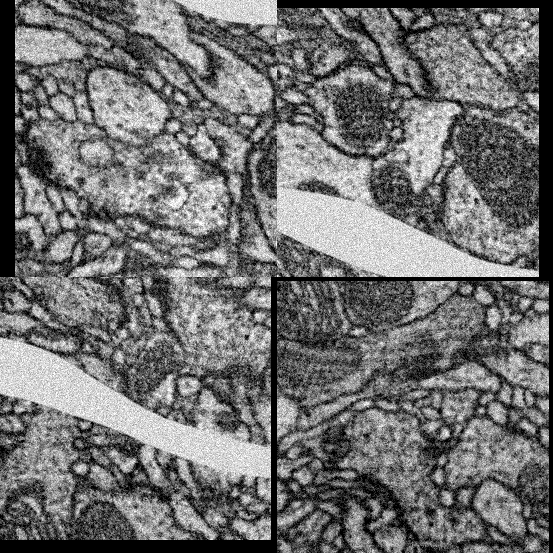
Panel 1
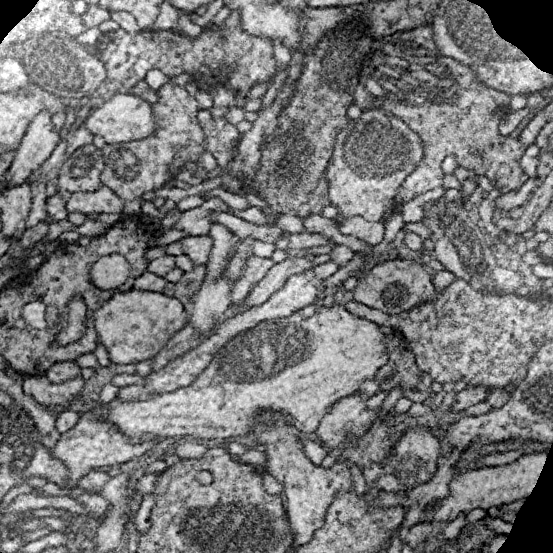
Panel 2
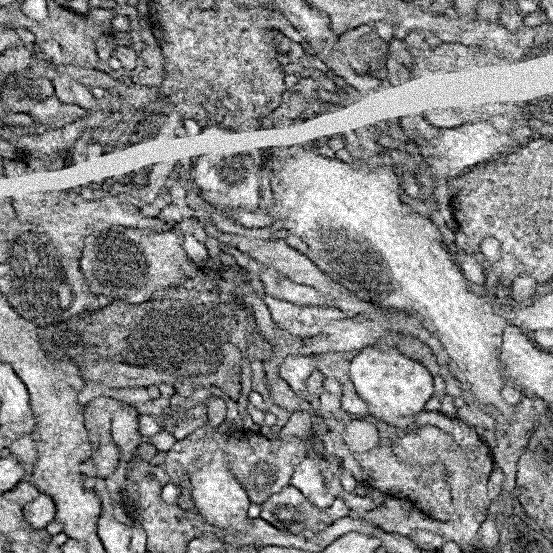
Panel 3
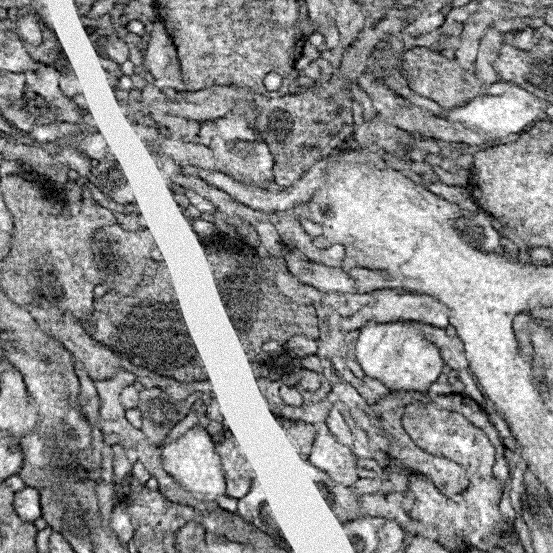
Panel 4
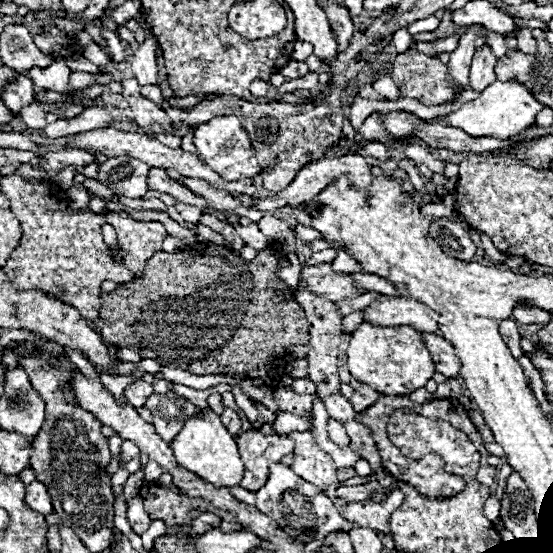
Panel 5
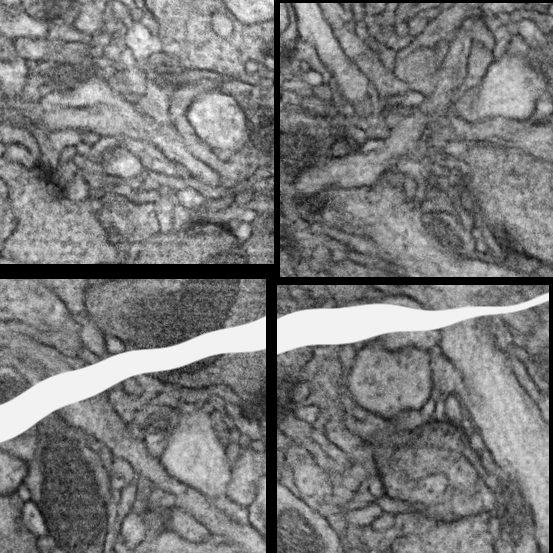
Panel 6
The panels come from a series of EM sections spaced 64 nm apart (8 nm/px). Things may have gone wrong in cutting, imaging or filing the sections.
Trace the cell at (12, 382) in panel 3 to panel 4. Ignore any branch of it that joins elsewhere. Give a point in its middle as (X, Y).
(13, 411)

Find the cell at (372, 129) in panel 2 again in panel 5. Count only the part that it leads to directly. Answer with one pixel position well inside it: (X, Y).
(139, 241)

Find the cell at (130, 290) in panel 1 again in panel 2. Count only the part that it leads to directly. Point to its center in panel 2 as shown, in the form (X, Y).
(545, 270)

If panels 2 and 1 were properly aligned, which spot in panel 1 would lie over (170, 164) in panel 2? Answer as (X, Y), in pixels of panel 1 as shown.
(509, 438)

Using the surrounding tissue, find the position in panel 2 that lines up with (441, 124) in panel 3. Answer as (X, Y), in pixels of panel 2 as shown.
(337, 500)

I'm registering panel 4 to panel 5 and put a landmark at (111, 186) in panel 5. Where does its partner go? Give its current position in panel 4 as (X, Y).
(101, 190)

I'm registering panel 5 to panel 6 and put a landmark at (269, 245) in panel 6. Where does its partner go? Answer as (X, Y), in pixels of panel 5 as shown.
(274, 267)

